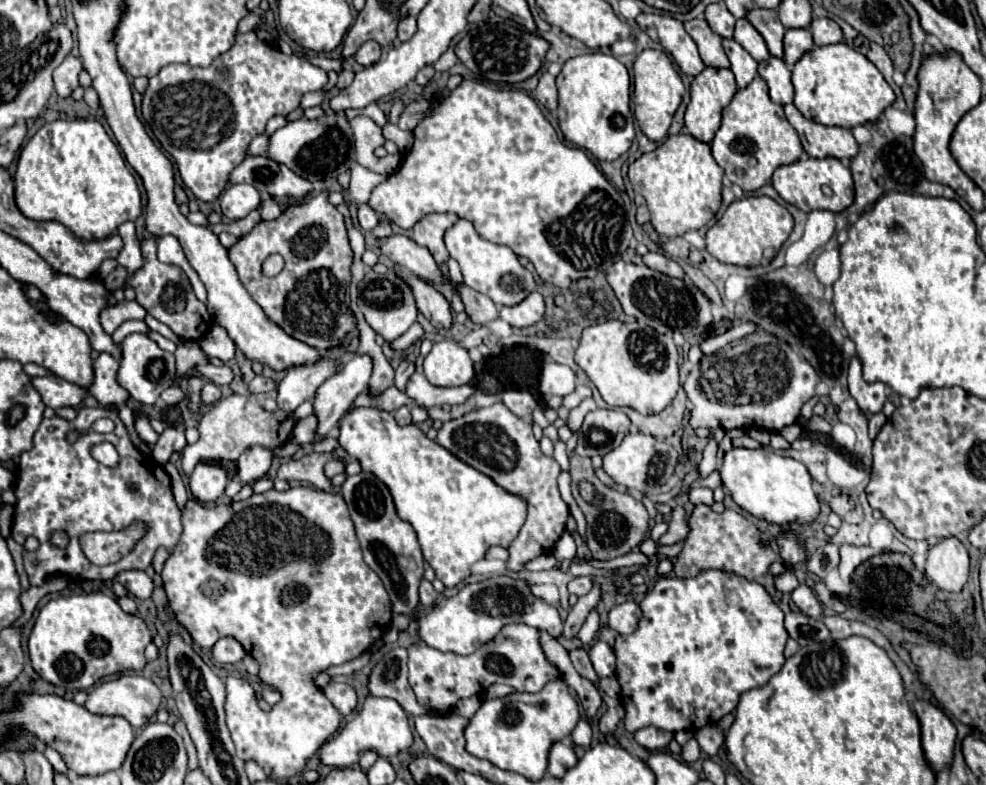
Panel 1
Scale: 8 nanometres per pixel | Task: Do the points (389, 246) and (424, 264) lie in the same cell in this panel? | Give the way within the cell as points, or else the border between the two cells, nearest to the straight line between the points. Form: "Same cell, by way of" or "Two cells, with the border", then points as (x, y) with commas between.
Same cell, by way of (417, 253)

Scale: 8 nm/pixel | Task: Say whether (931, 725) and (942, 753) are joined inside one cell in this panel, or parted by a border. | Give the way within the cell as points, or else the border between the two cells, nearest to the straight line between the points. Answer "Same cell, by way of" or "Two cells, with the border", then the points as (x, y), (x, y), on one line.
Same cell, by way of (937, 733)

